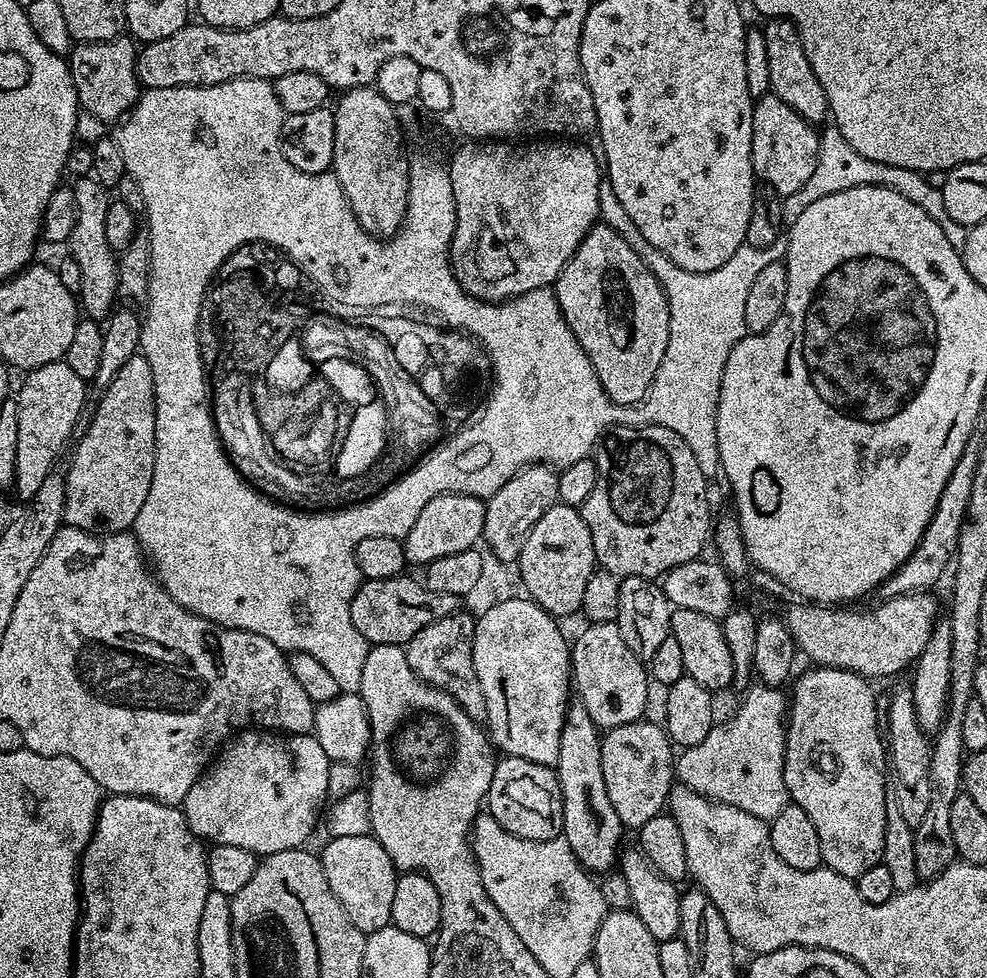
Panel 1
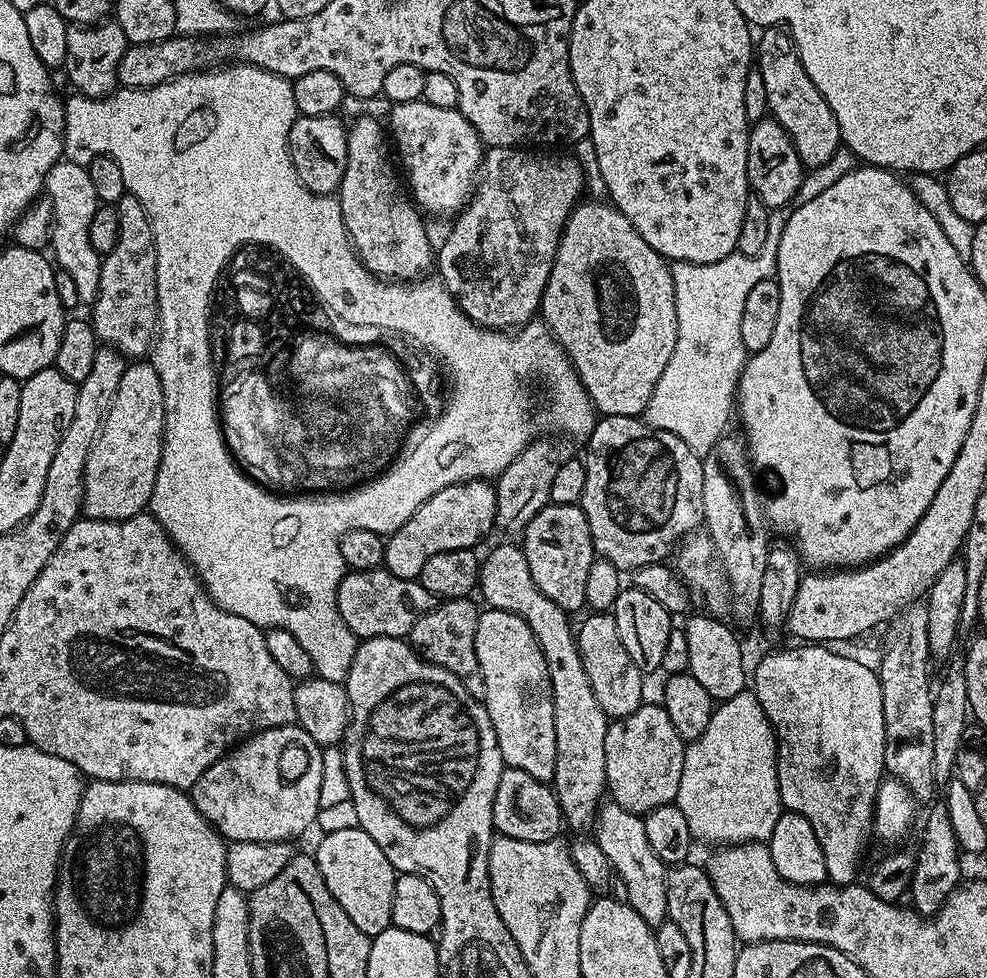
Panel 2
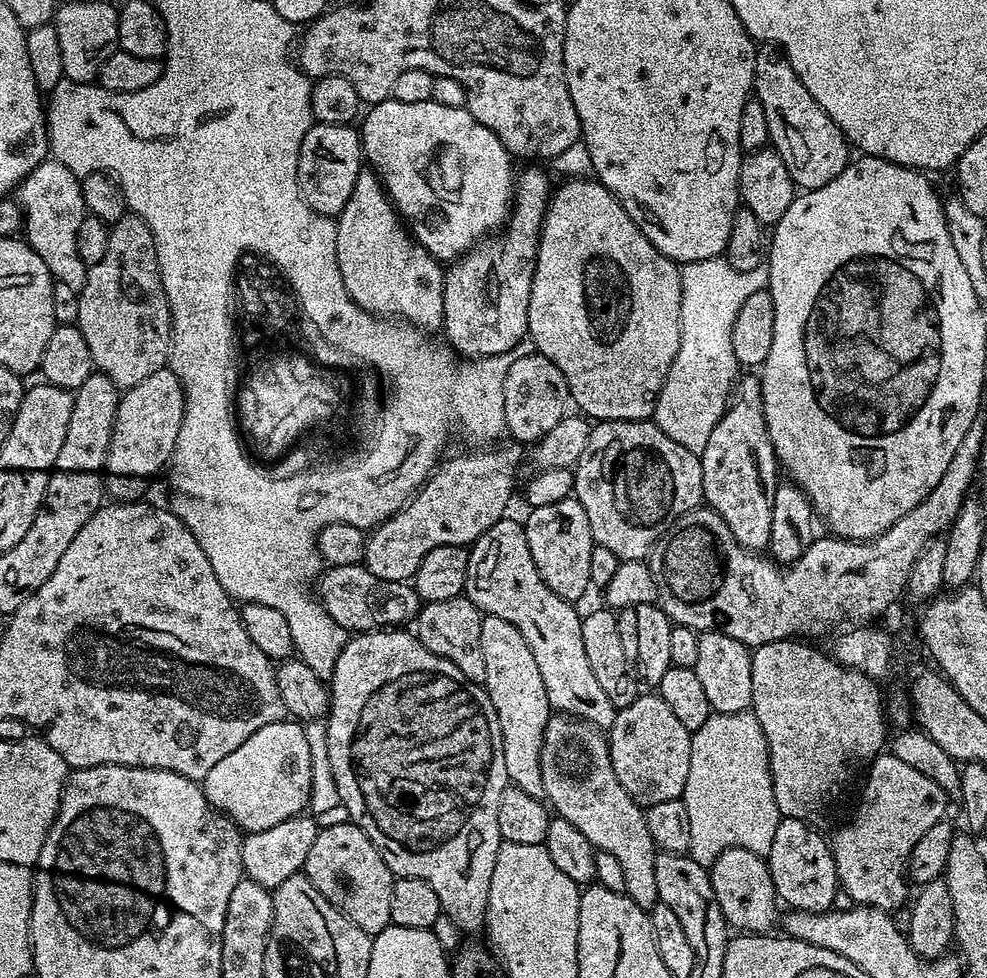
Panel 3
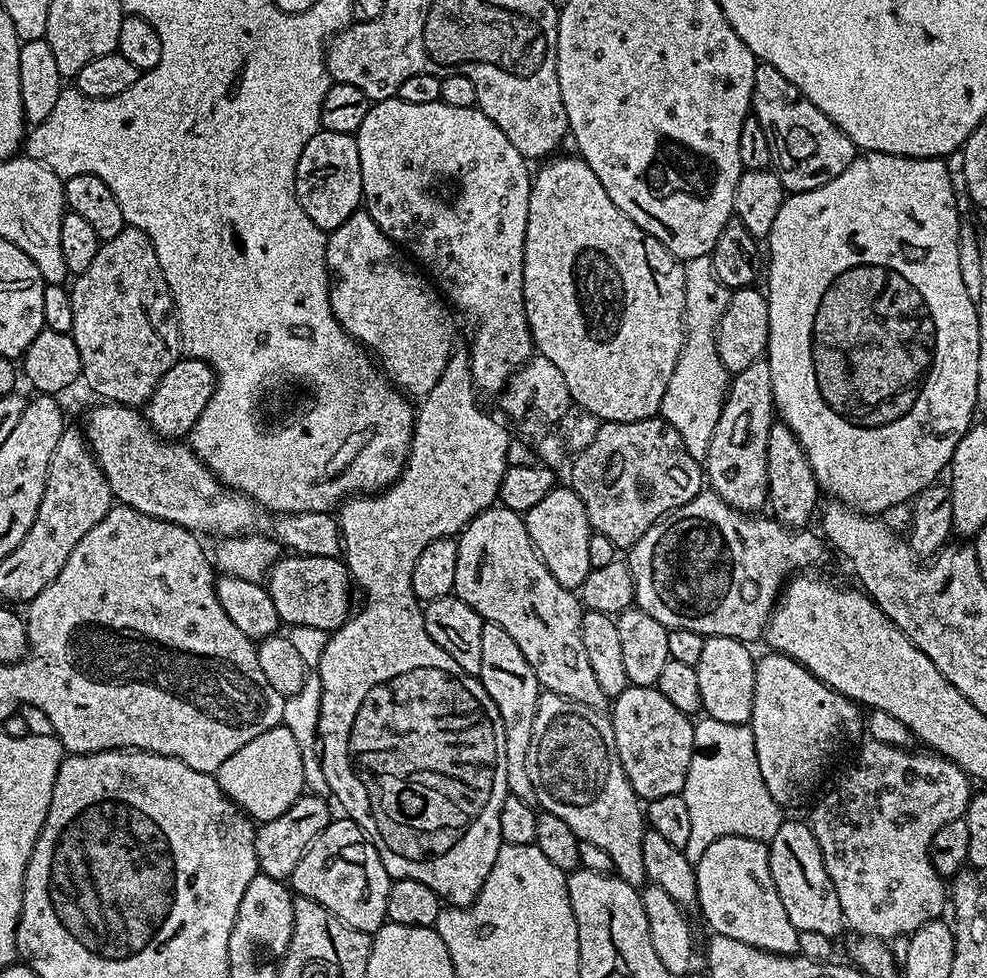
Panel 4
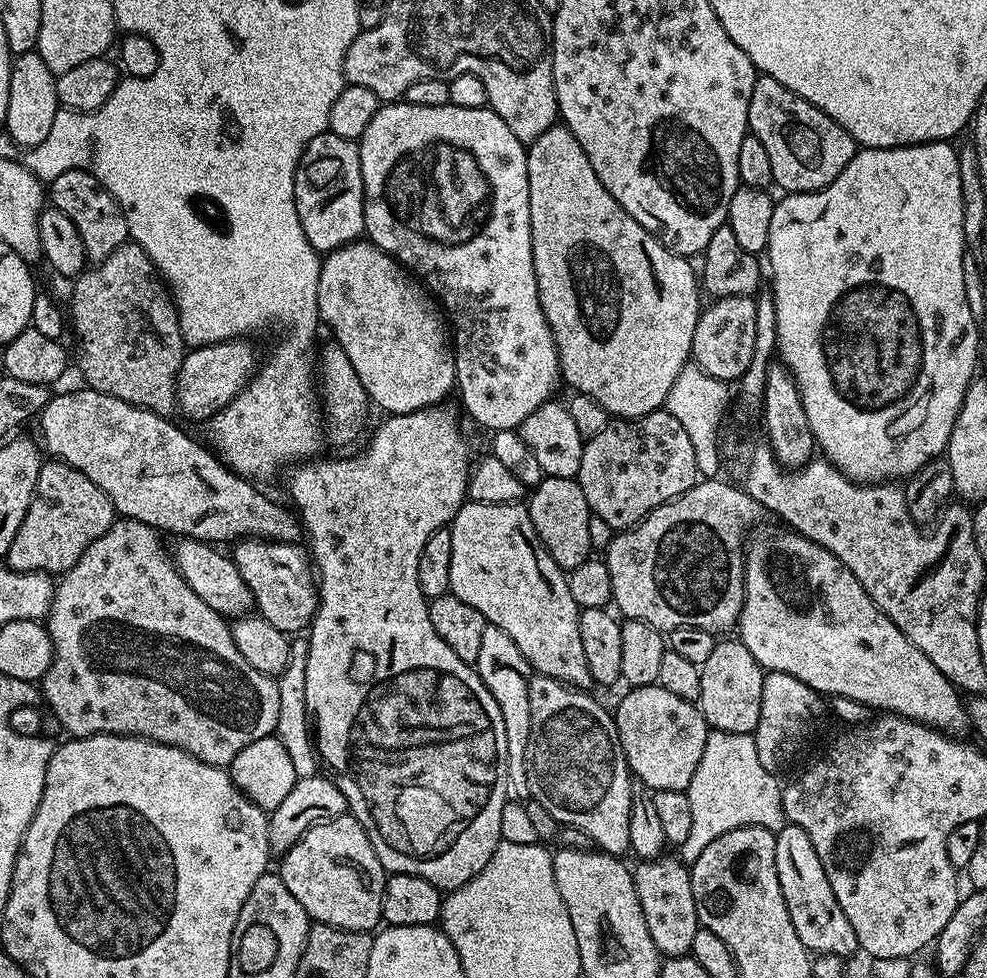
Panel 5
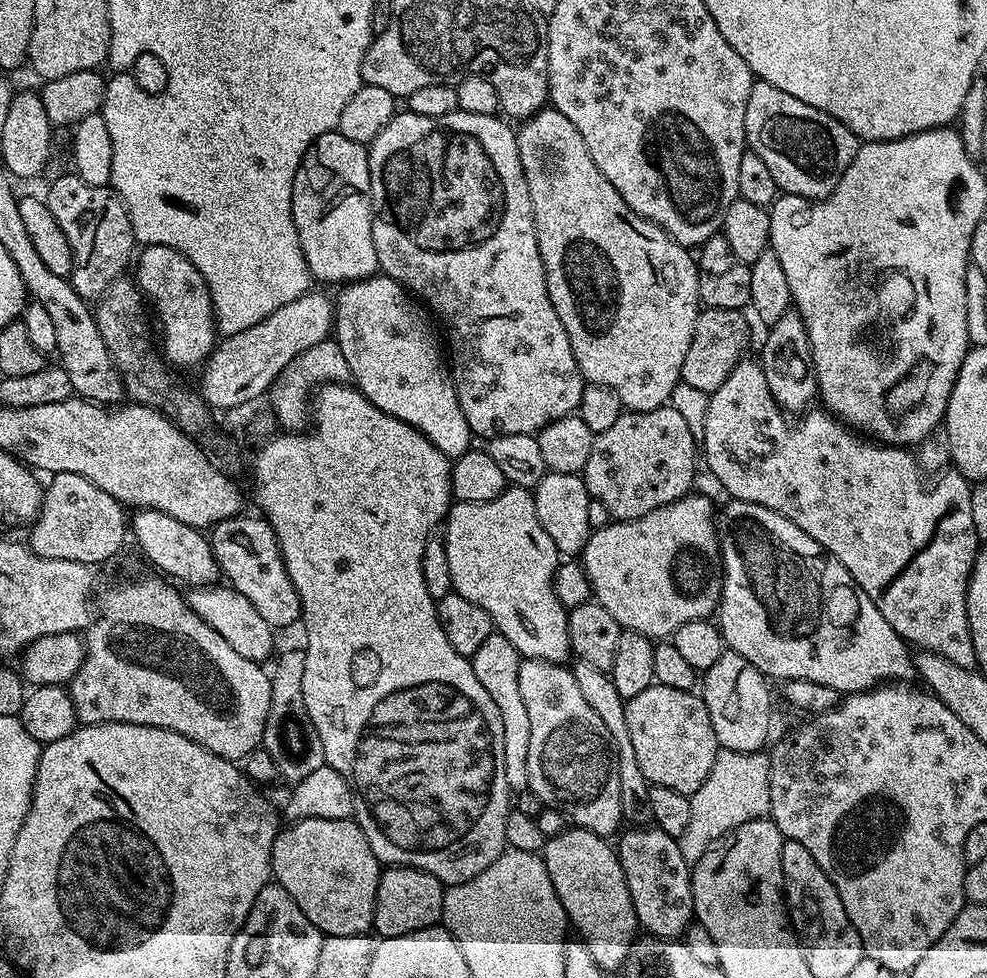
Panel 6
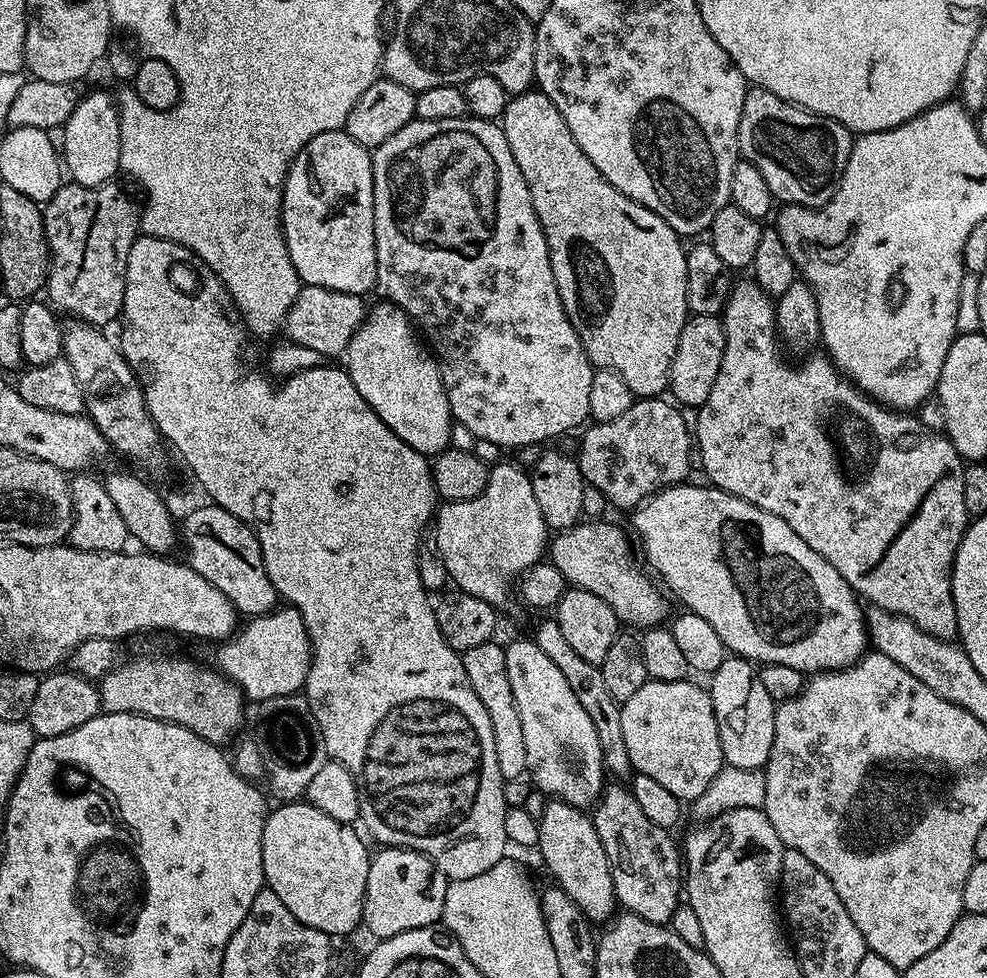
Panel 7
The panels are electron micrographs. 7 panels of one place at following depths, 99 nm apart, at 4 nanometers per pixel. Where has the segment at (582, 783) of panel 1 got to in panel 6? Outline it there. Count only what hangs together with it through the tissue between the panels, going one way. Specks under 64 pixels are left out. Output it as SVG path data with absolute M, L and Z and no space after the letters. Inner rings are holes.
M508 486L493 500L477 504L453 503L443 528L442 539L450 562L452 591L474 602L474 606L482 606L482 610L490 614L493 629L506 637L523 659L563 665L567 661L565 659L572 656L568 633L569 609L558 599L552 585L558 567L558 553L554 542L550 542L550 534L546 534L546 530L542 530L542 522L538 522L532 492Z

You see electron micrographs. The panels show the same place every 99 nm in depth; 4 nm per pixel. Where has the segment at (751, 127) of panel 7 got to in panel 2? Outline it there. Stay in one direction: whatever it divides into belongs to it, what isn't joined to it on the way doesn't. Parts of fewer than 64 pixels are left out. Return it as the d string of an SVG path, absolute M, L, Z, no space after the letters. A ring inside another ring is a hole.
M768 26L761 32L764 33L761 36L759 33L754 44L754 68L762 74L771 119L777 120L782 130L790 134L790 142L794 142L794 150L798 150L798 158L805 169L820 168L842 148L838 118L834 118L834 110L830 110L818 86L810 82L810 74L806 74L806 66L802 66L792 33L780 26Z

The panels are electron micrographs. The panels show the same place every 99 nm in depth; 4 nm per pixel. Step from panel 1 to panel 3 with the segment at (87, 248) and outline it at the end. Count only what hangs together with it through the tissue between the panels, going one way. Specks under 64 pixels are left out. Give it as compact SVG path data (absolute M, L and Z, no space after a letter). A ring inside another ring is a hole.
M46 158L34 170L30 170L30 174L18 186L18 203L24 210L23 239L38 254L38 258L46 262L46 270L50 270L53 281L66 282L66 286L70 286L75 292L79 292L86 282L89 270L89 265L84 264L82 258L78 258L78 226L82 226L86 215L80 182L81 177L75 176L58 160Z

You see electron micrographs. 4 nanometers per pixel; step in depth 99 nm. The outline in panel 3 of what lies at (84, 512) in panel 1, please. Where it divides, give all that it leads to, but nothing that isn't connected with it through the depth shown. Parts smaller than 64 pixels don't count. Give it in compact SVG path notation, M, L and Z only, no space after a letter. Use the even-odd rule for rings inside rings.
M168 366L150 374L150 378L142 378L138 386L127 389L121 395L108 443L106 472L109 477L116 476L107 481L109 497L120 502L135 501L140 492L140 484L136 480L154 475L163 464L165 467L171 461L178 442L178 430L182 430L183 413L184 387Z

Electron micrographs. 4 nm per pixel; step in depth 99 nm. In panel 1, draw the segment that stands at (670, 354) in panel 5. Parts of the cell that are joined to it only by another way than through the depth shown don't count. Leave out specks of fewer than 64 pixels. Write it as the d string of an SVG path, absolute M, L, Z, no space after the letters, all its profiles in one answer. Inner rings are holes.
M604 223L593 224L578 250L566 262L562 274L558 274L554 291L574 338L578 338L582 350L586 350L598 374L598 382L602 382L602 390L615 404L635 406L647 397L654 378L660 373L670 338L672 309L668 306L659 275L648 269L647 262L632 249L626 237L619 236Z

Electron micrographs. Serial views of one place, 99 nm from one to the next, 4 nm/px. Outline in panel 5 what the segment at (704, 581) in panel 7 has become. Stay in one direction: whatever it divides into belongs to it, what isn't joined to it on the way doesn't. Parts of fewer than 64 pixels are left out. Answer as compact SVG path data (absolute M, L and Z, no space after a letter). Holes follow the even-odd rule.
M757 527L747 537L744 546L744 605L738 621L738 639L746 646L746 650L750 650L750 654L754 654L754 658L761 668L768 672L790 674L794 678L798 678L798 682L806 682L806 686L810 686L815 692L819 692L825 697L850 698L868 705L869 709L879 710L884 714L905 716L907 720L916 720L919 724L927 724L929 728L936 728L945 734L960 734L963 728L969 727L968 710L958 689L943 676L938 670L938 666L934 666L934 662L930 662L930 658L926 658L926 654L922 654L922 650L918 650L918 646L910 643L906 634L902 634L902 630L898 630L898 626L894 626L894 622L890 622L888 615L871 600L866 594L866 590L862 590L858 578L854 578L854 574L850 574L850 570L846 570L846 566L837 556L830 554L830 550L818 546L813 540L807 540L799 532L793 532L787 527L764 527Z

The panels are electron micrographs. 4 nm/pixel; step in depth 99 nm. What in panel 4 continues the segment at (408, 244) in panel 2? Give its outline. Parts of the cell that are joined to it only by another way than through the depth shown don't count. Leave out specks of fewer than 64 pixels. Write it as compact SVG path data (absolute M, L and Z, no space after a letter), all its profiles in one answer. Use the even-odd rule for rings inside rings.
M358 210L350 214L342 226L327 233L327 238L326 262L330 277L328 301L334 318L359 344L368 349L399 391L412 398L427 396L430 390L434 390L438 378L442 378L442 370L446 370L446 362L454 351L449 305L423 275L420 277L406 261L396 257L397 245L386 234L382 234L378 222L374 222L368 212Z

